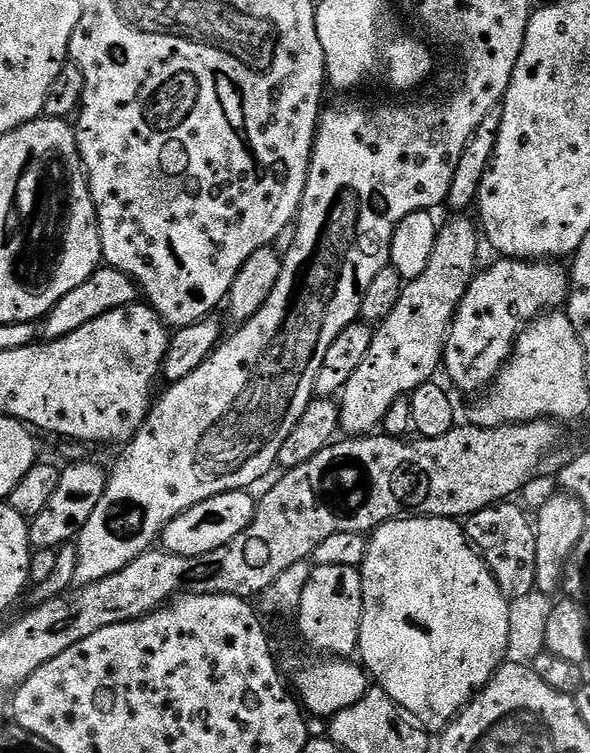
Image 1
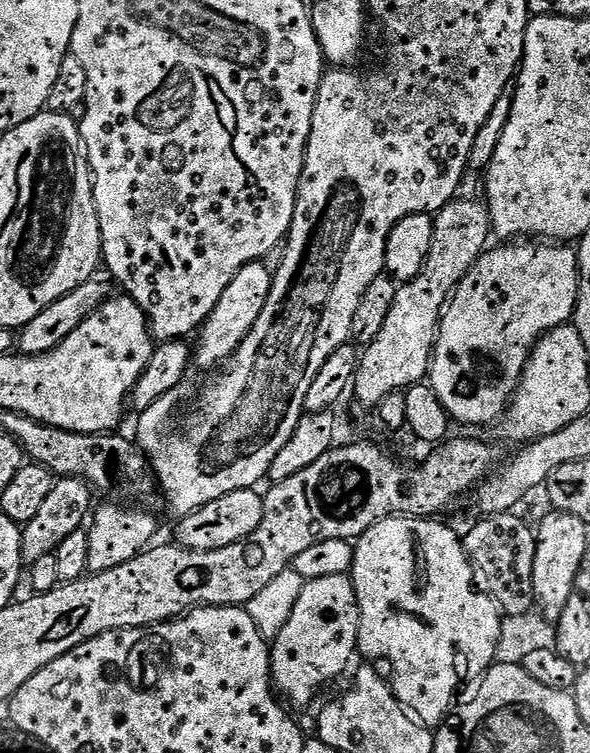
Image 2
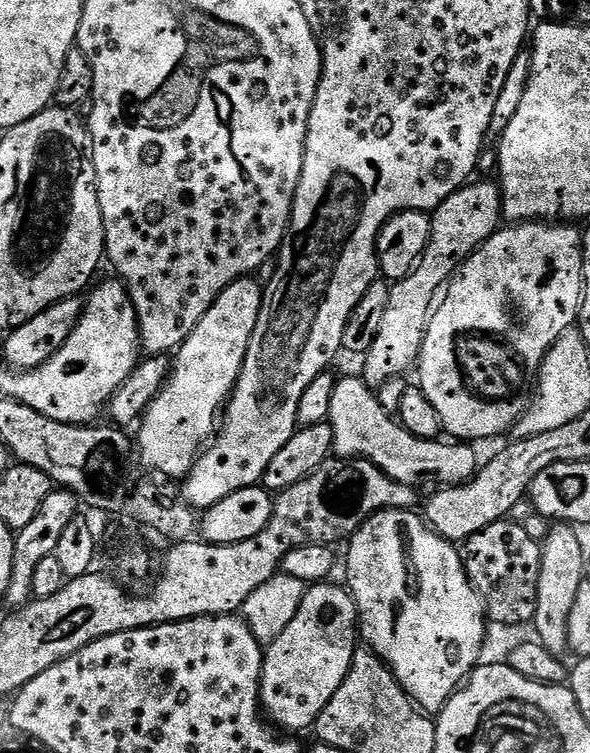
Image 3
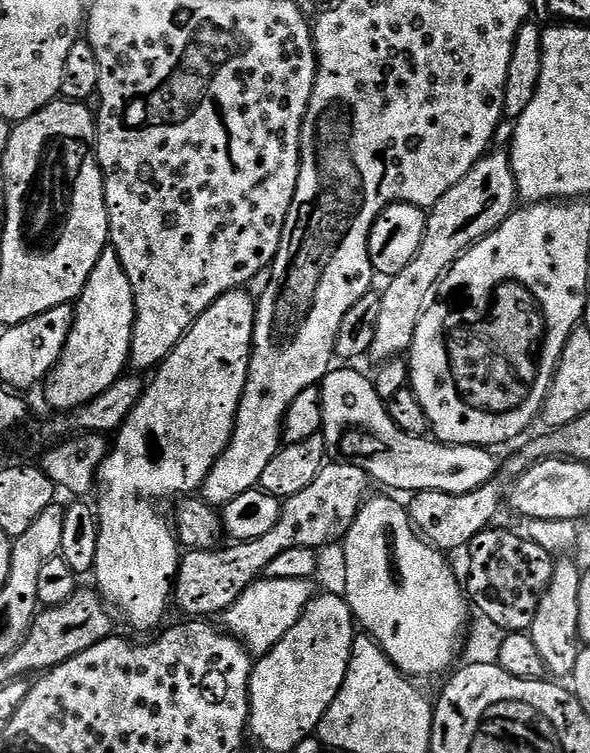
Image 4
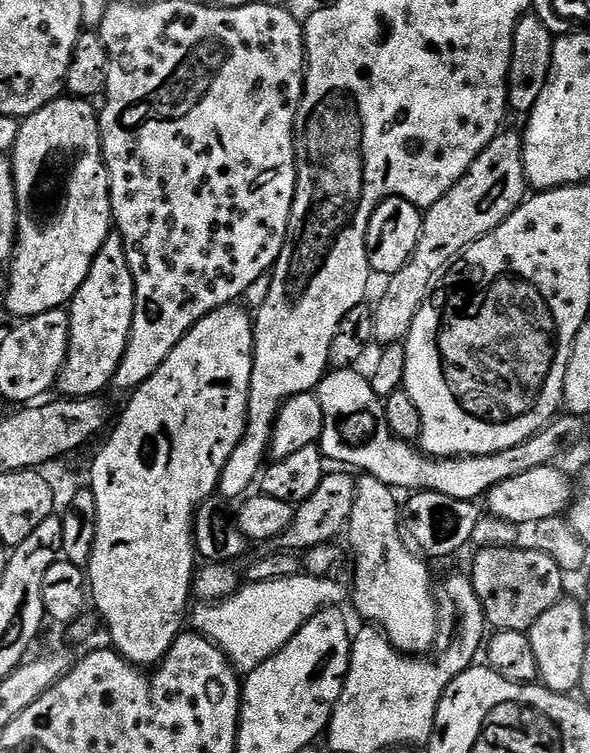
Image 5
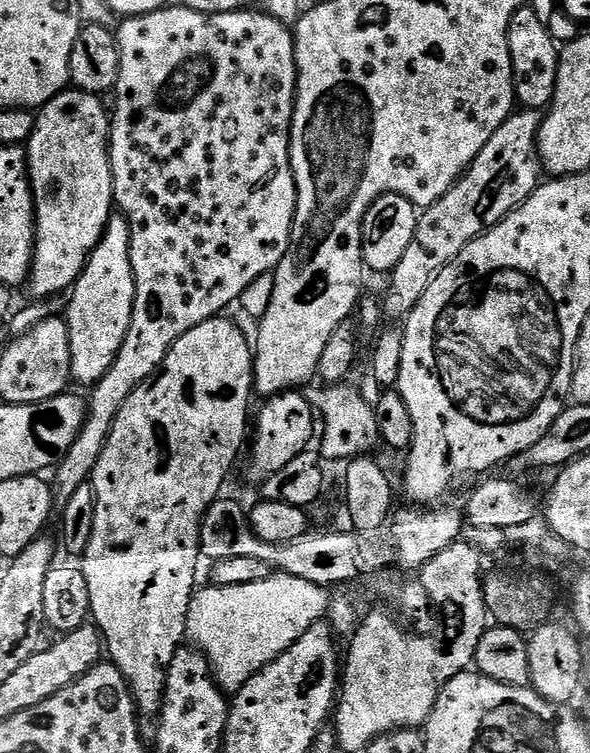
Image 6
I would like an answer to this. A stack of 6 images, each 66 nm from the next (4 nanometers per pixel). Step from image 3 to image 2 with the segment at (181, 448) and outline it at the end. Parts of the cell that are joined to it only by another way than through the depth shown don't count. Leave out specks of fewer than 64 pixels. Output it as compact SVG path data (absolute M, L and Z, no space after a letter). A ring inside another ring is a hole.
M257 262L242 266L234 282L230 282L230 286L222 290L222 298L218 298L218 306L214 306L214 310L204 319L199 329L200 345L195 345L194 348L195 367L197 364L200 368L215 369L231 360L234 353L240 349L241 342L254 326L254 322L258 322L258 314L262 314L262 306L266 306L266 298L270 298L274 272L266 265L267 263Z

